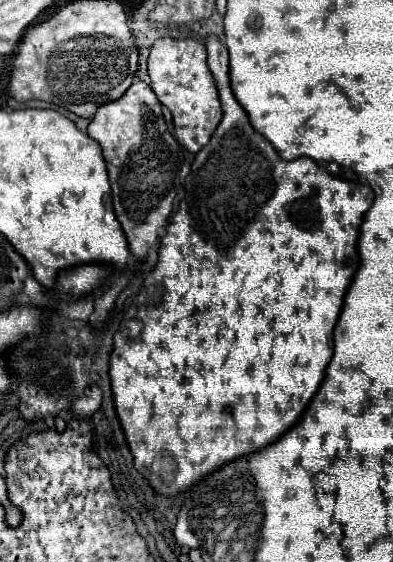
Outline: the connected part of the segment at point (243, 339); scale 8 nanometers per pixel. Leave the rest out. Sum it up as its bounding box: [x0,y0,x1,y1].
[110,35,374,497]

